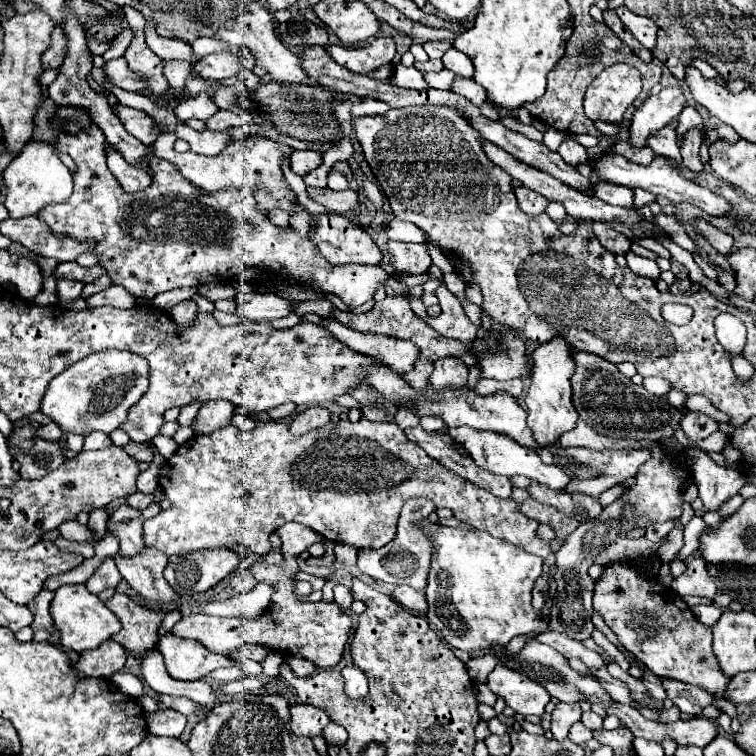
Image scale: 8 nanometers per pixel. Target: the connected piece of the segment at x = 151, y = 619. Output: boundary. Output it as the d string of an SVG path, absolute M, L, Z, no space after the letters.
M116 592L106 606L118 616L122 630L112 636L118 644L126 648L126 652L134 656L144 656L148 650L152 650L158 642L158 626L162 622L162 614L158 610L146 610L144 606L138 606L122 592Z

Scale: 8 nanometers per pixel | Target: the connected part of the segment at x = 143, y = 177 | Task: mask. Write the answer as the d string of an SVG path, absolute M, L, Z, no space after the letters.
M110 146L106 148L106 154L108 154L108 168L116 176L124 192L134 194L150 186L150 176L146 174L146 170L138 170L138 166L130 166L128 162L124 162L124 158L116 150L110 150Z

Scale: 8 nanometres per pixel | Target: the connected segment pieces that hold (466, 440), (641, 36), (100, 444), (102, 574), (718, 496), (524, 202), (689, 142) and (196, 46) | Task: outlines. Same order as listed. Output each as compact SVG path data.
M462 426L462 428L448 428L448 432L450 432L452 438L456 438L470 452L470 456L474 458L474 462L480 468L486 468L486 470L490 470L494 474L502 474L502 476L508 476L508 478L522 474L526 478L532 478L532 480L538 480L540 484L550 486L552 490L562 490L566 486L566 482L570 480L568 474L562 468L558 468L554 464L550 464L550 466L544 464L536 452L526 450L524 446L520 446L518 442L508 438L506 434L482 432L482 430L474 430L474 428L466 428L466 426Z
M618 6L616 8L618 18L622 20L622 24L626 28L630 28L630 32L634 34L634 38L648 50L652 50L656 46L656 24L654 20L646 18L646 16L638 16L634 12L630 12L626 6Z
M88 434L84 438L84 450L100 450L100 448L106 448L106 446L112 446L112 440L108 438L108 434Z
M112 558L104 560L102 566L94 572L94 576L86 582L86 588L92 592L92 594L100 594L102 590L106 588L116 588L118 584L122 582L122 576L116 568L116 562Z
M688 450L690 456L690 474L698 486L698 496L704 504L704 510L716 512L720 506L730 500L738 490L748 484L746 476L730 468L716 466L704 450Z
M518 186L514 192L516 192L516 198L518 198L518 206L522 208L522 212L524 212L530 220L532 220L534 216L542 214L544 208L548 206L548 200L546 200L544 196L540 196L540 194L524 188L524 186Z
M690 128L684 136L684 144L682 144L682 160L684 160L684 166L688 166L690 170L694 172L702 172L704 166L700 162L700 156L698 156L698 150L700 150L700 144L702 144L702 128Z
M196 38L194 42L190 42L190 46L192 46L192 54L196 58L202 58L210 52L234 52L234 48L230 44L222 44L212 38Z

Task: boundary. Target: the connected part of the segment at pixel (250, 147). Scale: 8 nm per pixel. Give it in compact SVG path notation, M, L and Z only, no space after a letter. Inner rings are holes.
M174 132L160 133L154 144L153 153L156 157L178 166L178 172L188 182L192 182L196 188L200 188L202 192L214 194L218 190L224 190L230 186L234 186L234 188L258 186L258 190L254 192L256 202L258 202L258 212L268 214L274 208L280 208L290 216L296 212L296 192L290 188L290 184L286 182L286 178L282 174L284 156L290 158L290 154L294 152L294 146L274 142L274 140L258 136L258 134L250 134L242 140L230 140L218 156L200 156L190 150L184 154L178 154L178 152L174 152L174 135Z

